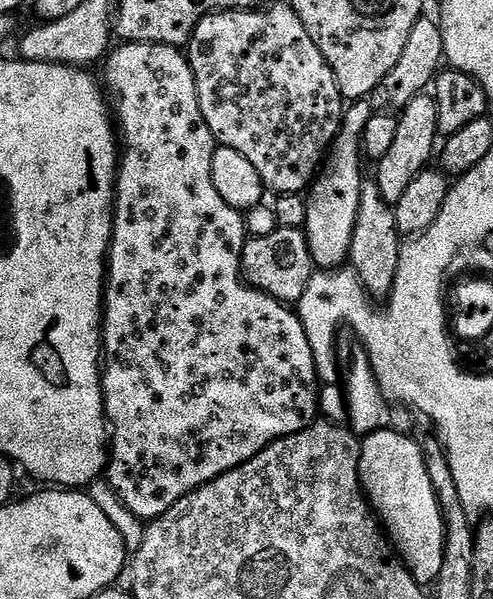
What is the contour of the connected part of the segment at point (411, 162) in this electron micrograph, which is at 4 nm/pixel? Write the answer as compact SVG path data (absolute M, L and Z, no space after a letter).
M425 92L414 96L414 100L410 100L410 104L406 104L404 110L399 111L396 118L398 124L398 133L394 139L394 145L386 151L386 156L382 156L382 160L375 163L376 170L376 190L382 197L388 201L388 204L395 204L398 200L402 200L406 187L414 180L414 176L418 176L423 170L429 169L431 160L438 150L438 104L435 97L431 93Z

